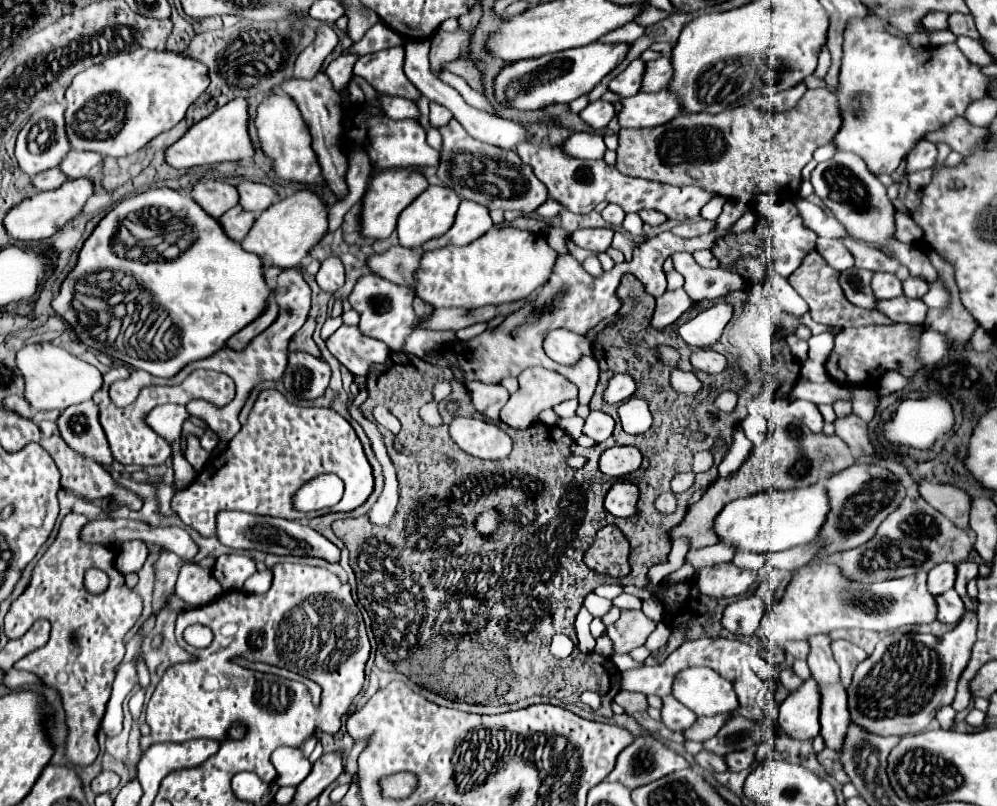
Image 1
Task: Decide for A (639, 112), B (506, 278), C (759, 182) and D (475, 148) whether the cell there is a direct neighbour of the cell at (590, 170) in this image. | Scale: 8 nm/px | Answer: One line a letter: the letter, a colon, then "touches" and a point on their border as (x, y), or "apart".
A: apart
B: apart
C: touches (662, 182)
D: touches (533, 172)

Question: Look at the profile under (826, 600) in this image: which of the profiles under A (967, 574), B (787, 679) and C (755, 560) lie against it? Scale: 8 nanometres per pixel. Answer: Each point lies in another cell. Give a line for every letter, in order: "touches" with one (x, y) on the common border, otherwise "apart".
A: touches (955, 577)
B: apart
C: apart

